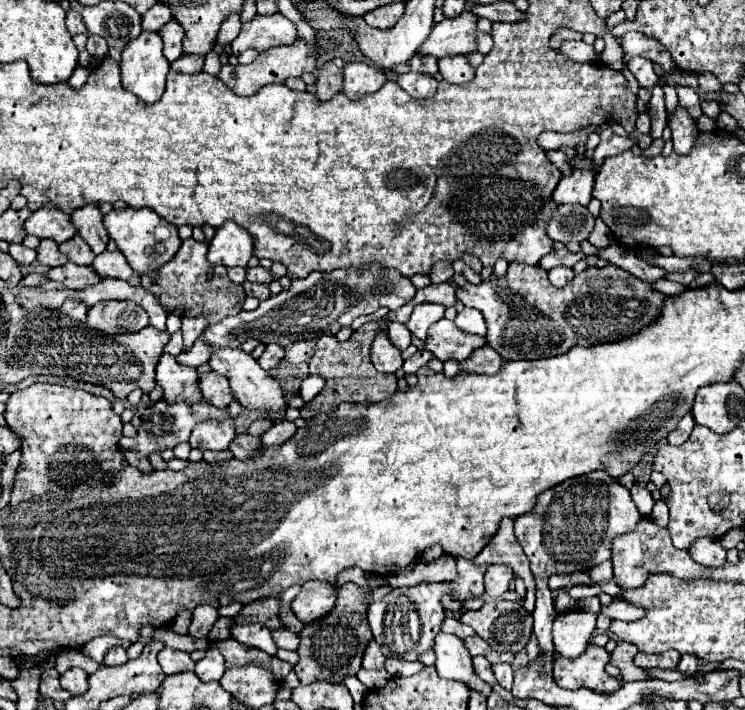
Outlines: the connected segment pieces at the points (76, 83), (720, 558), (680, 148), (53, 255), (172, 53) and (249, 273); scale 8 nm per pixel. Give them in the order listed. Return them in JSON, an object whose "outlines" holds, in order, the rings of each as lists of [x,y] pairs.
{"outlines":[[[[78,65],[76,69],[74,69],[74,73],[72,73],[72,77],[70,77],[70,81],[68,81],[68,85],[72,85],[74,89],[80,89],[84,83],[86,83],[86,79],[88,79],[88,75],[90,75],[90,71],[86,69],[86,67],[82,67],[82,65]]],[[[696,539],[690,545],[690,555],[696,563],[702,563],[704,567],[722,567],[726,563],[726,551],[720,547],[716,539]]],[[[676,107],[676,111],[668,113],[668,127],[672,129],[672,143],[674,143],[674,151],[678,151],[680,155],[690,153],[698,129],[696,123],[690,119],[688,111],[684,107]]],[[[42,239],[40,247],[36,251],[38,251],[38,261],[42,265],[48,265],[48,267],[60,267],[60,265],[64,265],[68,261],[66,255],[62,255],[58,251],[58,245],[52,239]]],[[[172,19],[170,23],[166,23],[162,29],[160,29],[160,35],[162,35],[162,41],[164,41],[164,55],[166,59],[172,63],[176,61],[178,57],[182,57],[182,39],[184,39],[184,31],[182,31],[182,25]]],[[[248,267],[248,269],[246,269],[246,279],[252,281],[252,283],[270,283],[272,281],[272,275],[270,275],[268,269]]]]}

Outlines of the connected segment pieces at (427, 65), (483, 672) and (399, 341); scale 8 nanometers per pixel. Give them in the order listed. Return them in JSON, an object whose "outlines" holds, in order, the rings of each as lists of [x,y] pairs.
{"outlines":[[[[416,53],[414,59],[410,59],[410,63],[400,63],[398,67],[394,67],[396,73],[410,73],[410,71],[416,71],[416,73],[426,73],[426,75],[434,75],[438,71],[438,65],[436,65],[436,59],[430,59],[428,55],[420,55]]],[[[474,657],[474,671],[476,671],[476,675],[478,675],[482,681],[486,681],[488,685],[496,685],[496,683],[498,683],[498,681],[494,679],[492,665],[490,665],[484,657]]],[[[392,321],[392,323],[388,325],[388,335],[390,335],[390,341],[392,341],[400,351],[404,351],[404,349],[410,345],[410,339],[412,339],[412,333],[408,331],[408,327],[402,325],[402,323],[396,323],[396,321]]]]}

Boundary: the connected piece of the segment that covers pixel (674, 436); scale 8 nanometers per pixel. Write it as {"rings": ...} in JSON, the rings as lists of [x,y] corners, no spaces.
{"rings":[[[686,413],[686,415],[678,421],[676,429],[668,433],[668,443],[670,443],[670,445],[682,445],[682,443],[690,437],[692,429],[694,429],[694,419],[692,419],[692,413]]]}

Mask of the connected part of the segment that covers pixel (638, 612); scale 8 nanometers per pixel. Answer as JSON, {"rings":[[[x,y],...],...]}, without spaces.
{"rings":[[[614,599],[610,607],[602,607],[602,613],[610,619],[620,619],[620,621],[638,621],[642,619],[646,609],[634,607],[632,603],[626,603],[624,599]]]}

